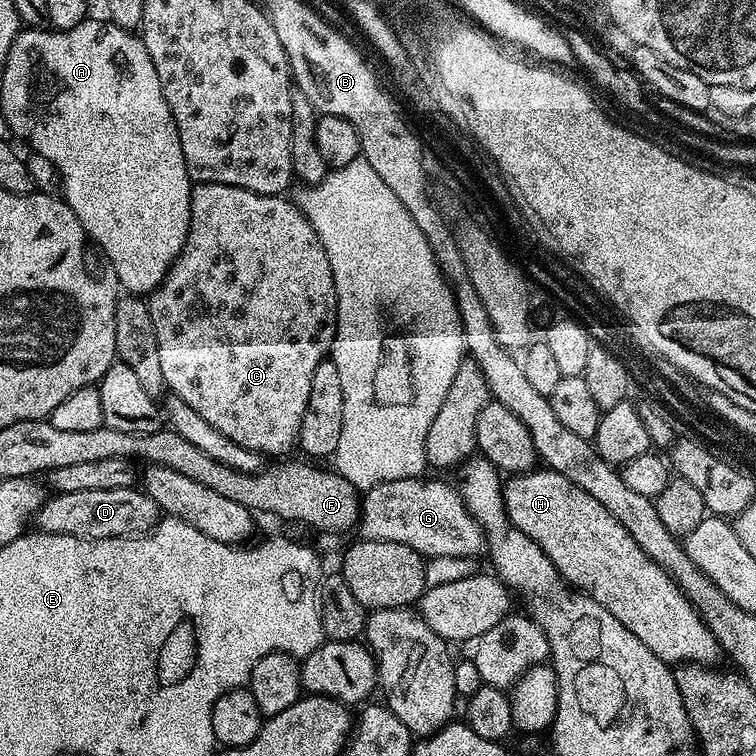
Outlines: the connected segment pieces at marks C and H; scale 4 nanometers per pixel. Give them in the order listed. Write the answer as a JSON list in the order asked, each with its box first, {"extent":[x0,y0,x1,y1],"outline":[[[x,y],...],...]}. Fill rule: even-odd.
[{"extent":[146,184,336,458],"outline":[[[196,184],[190,198],[192,221],[184,248],[172,263],[164,281],[146,300],[150,318],[154,322],[154,338],[158,338],[158,358],[167,391],[182,398],[182,402],[186,402],[186,406],[190,406],[199,417],[204,418],[227,438],[232,438],[239,446],[248,447],[268,458],[287,457],[291,453],[288,451],[299,445],[302,414],[306,414],[306,402],[310,402],[310,378],[314,378],[314,370],[318,370],[320,363],[331,353],[336,333],[336,287],[334,274],[330,270],[330,258],[326,258],[322,242],[318,242],[314,226],[310,226],[308,219],[291,199],[284,199],[288,198],[283,195],[254,194],[238,186]]]},{"extent":[504,466,721,666],"outline":[[[547,466],[513,475],[509,480],[512,481],[504,484],[504,509],[510,522],[534,542],[538,542],[542,550],[546,550],[546,558],[554,562],[561,577],[573,589],[583,590],[594,602],[606,606],[606,610],[610,610],[610,614],[614,614],[614,618],[618,618],[618,622],[622,622],[622,626],[626,626],[634,638],[642,638],[642,643],[650,646],[650,650],[654,650],[654,654],[658,654],[658,658],[662,658],[669,666],[679,666],[685,662],[712,666],[719,661],[716,659],[721,659],[720,643],[704,625],[698,610],[685,598],[683,590],[666,574],[666,570],[662,570],[662,566],[655,564],[636,545],[626,526],[622,526],[622,522],[618,522],[618,518],[614,518],[614,514],[610,514],[602,502],[590,498],[590,494],[574,486],[570,478]]]}]

